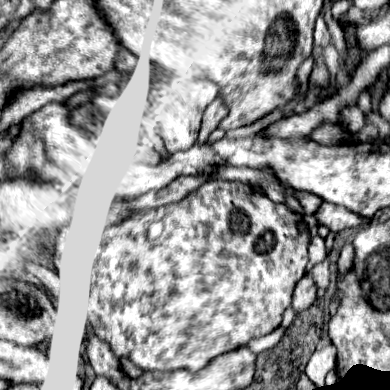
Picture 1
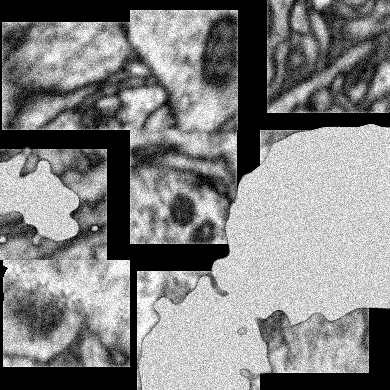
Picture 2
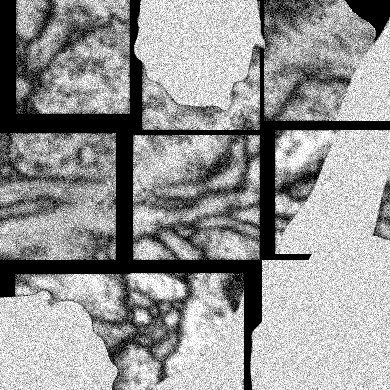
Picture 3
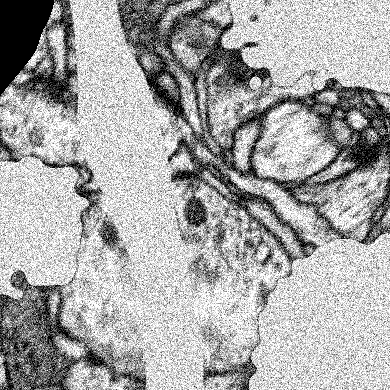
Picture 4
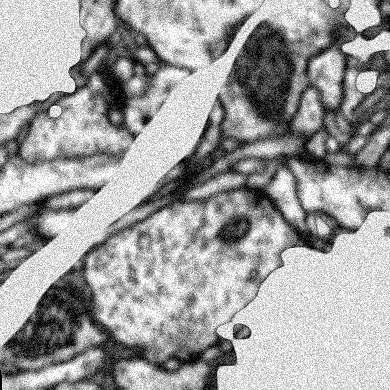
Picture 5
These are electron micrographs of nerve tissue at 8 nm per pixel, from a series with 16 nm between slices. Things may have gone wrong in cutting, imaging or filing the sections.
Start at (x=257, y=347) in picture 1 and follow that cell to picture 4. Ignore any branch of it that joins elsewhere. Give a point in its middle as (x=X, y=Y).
(x=70, y=350)

